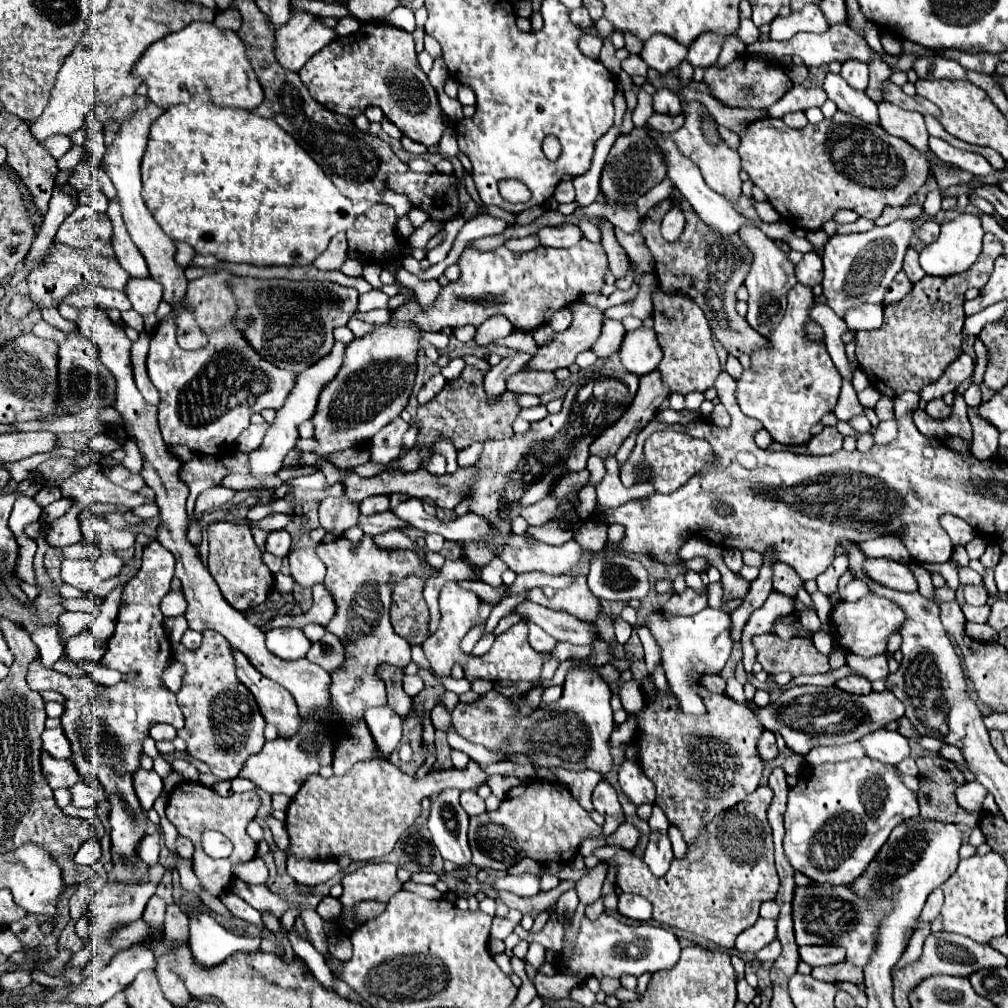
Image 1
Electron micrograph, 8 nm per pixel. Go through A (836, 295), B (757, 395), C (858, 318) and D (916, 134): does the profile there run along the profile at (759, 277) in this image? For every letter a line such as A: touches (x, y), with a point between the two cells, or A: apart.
A: apart
B: touches (784, 311)
C: apart
D: apart

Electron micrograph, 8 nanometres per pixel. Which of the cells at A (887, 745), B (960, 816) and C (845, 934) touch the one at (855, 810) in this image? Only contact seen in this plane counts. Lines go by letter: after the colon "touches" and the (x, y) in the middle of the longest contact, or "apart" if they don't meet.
A: touches (880, 761)
B: touches (918, 803)
C: touches (830, 883)

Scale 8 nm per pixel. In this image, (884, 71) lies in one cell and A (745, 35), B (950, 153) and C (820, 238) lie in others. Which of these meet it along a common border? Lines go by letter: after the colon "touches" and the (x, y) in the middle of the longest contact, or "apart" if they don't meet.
A: apart
B: apart
C: apart

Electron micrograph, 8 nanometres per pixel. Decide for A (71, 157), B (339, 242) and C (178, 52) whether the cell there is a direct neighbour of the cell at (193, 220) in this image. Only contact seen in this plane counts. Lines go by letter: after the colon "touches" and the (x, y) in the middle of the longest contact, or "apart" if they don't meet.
A: apart
B: touches (327, 245)
C: touches (210, 99)

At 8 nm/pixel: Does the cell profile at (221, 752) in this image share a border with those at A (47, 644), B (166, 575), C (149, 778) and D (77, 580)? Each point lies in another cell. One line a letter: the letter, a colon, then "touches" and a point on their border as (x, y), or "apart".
A: apart
B: touches (181, 711)
C: apart
D: apart

